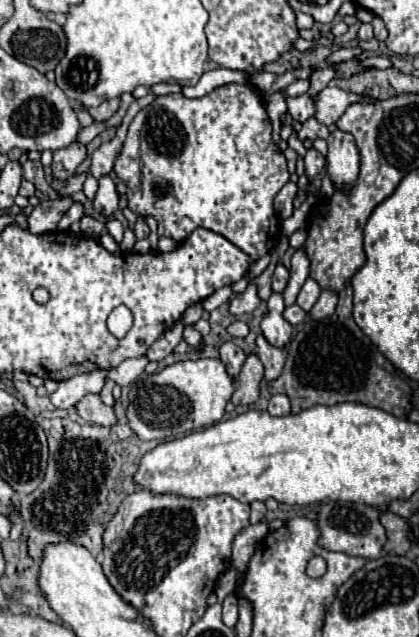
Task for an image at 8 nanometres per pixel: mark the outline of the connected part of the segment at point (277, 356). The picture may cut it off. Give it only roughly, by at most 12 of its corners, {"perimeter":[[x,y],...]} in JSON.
{"perimeter":[[256,339],[264,379],[274,381],[286,361],[286,349]]}

